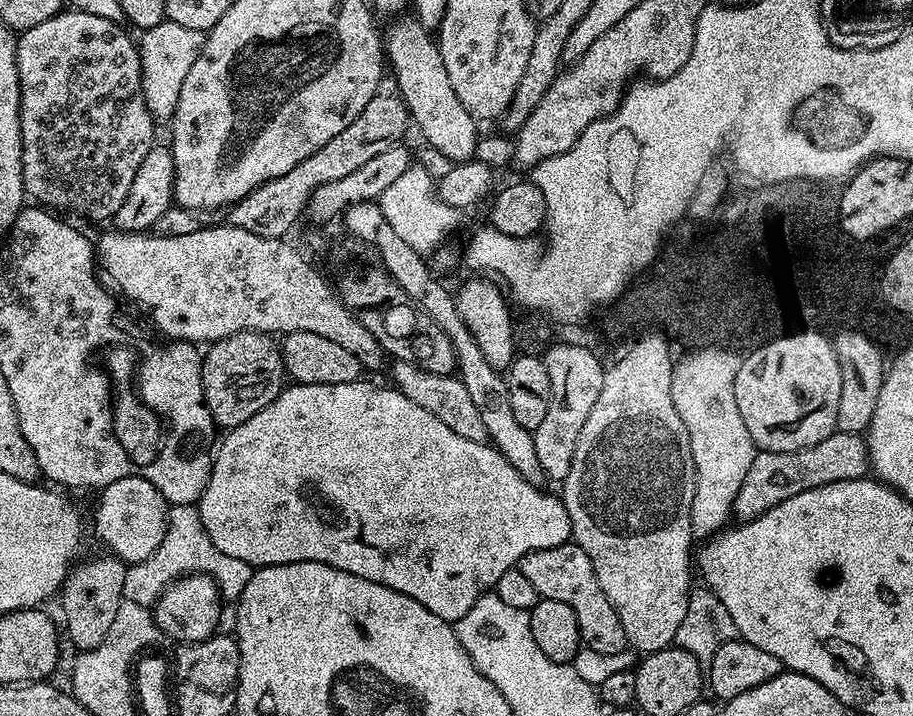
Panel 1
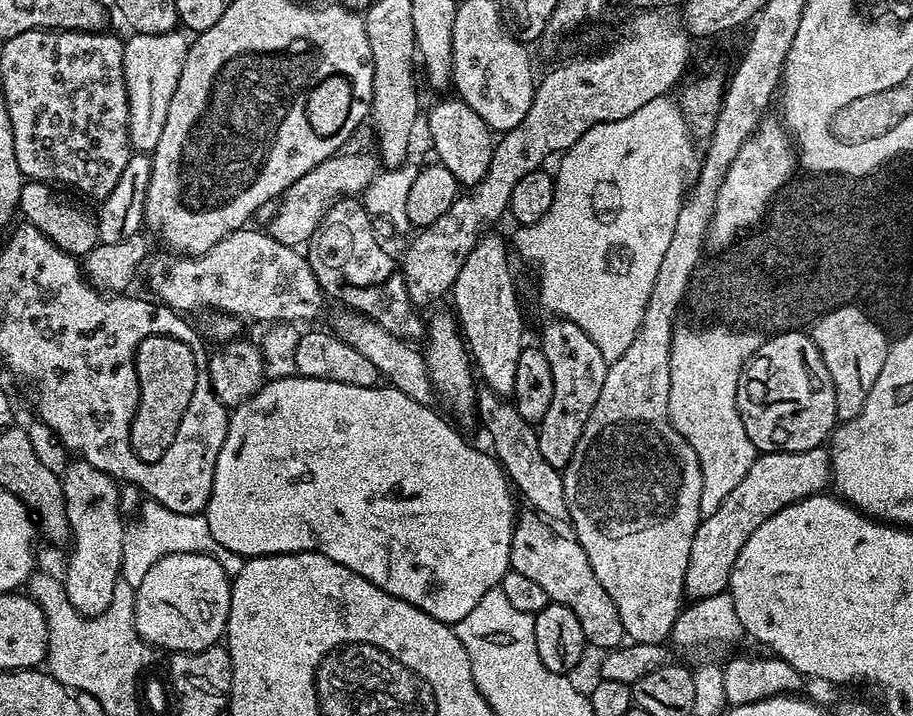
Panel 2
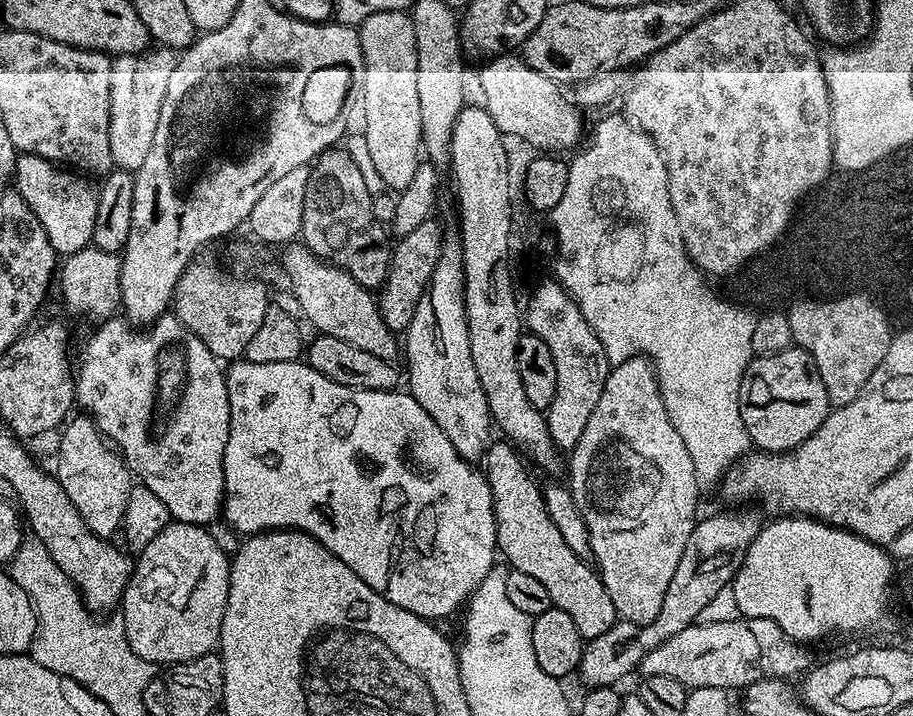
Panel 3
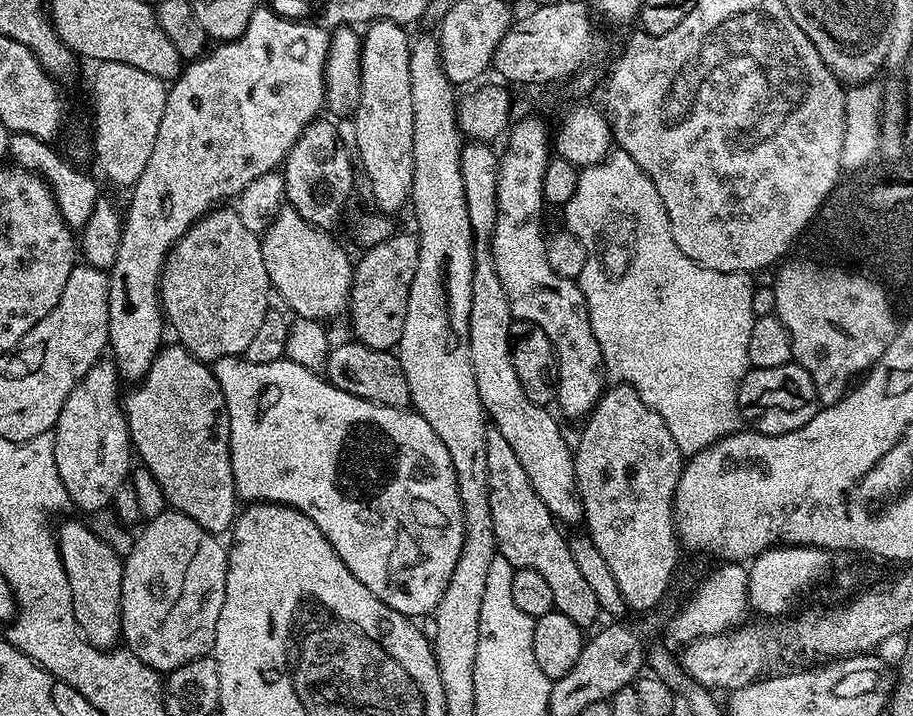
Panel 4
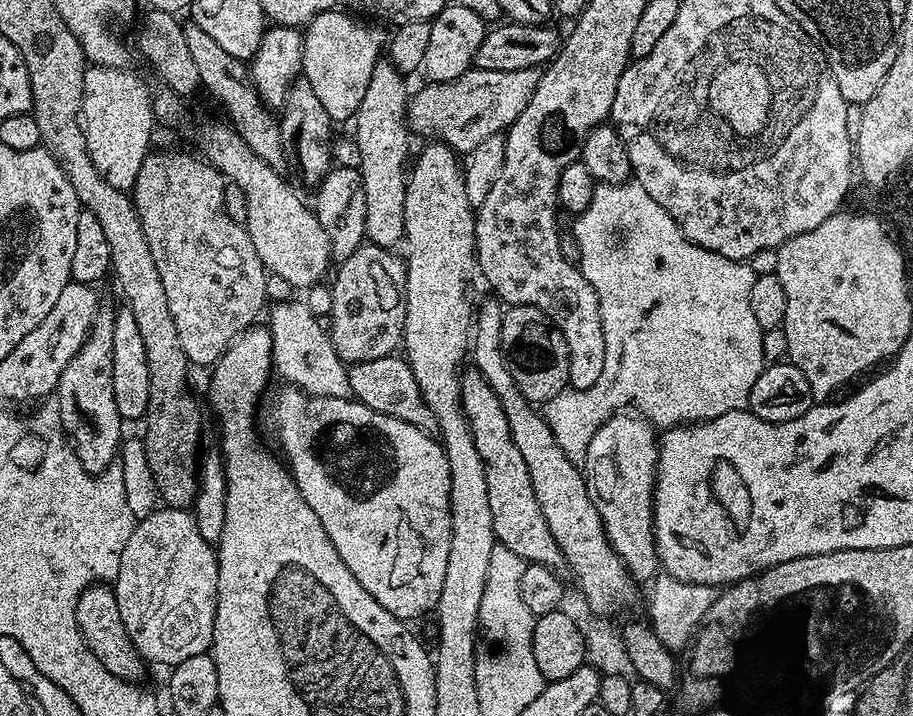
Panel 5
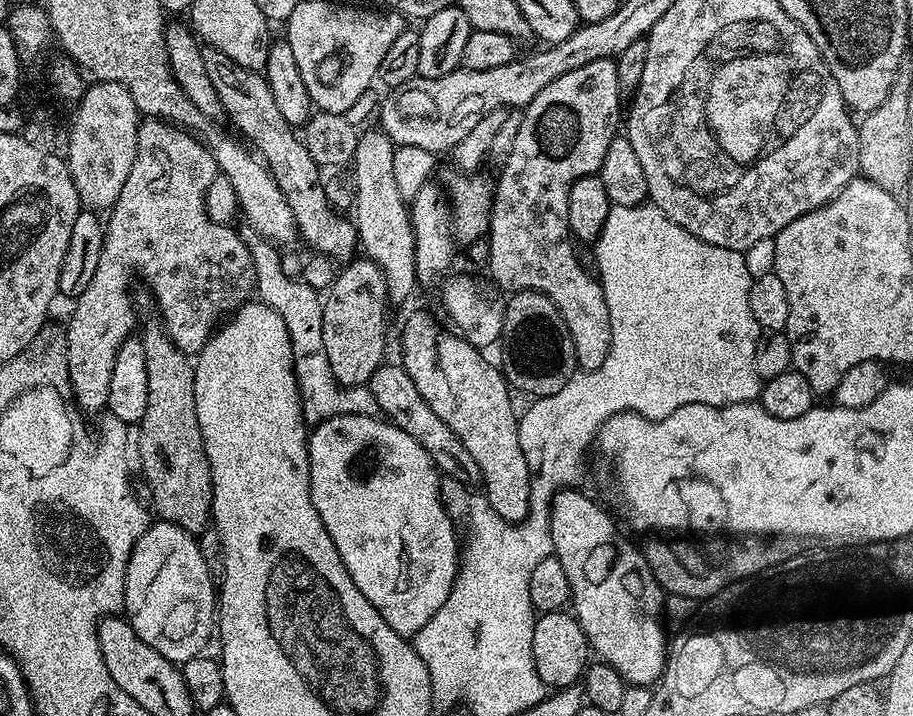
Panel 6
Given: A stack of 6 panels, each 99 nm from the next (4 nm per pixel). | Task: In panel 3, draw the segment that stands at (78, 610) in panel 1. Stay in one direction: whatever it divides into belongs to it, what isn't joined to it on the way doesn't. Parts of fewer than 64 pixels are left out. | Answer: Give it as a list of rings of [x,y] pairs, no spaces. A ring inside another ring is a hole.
[[[73,415],[63,425],[64,433],[60,436],[60,457],[56,460],[54,475],[62,490],[66,490],[70,502],[74,502],[82,522],[86,522],[86,526],[90,526],[94,534],[103,538],[112,538],[115,532],[117,535],[121,531],[124,523],[126,498],[130,498],[134,477],[128,470],[128,463],[100,433],[91,416],[79,415]]]

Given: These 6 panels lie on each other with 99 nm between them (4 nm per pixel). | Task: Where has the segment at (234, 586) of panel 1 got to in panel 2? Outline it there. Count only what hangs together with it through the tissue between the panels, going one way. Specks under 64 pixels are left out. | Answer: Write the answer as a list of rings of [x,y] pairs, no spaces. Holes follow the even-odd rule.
[[[145,499],[132,519],[124,526],[124,549],[120,567],[123,583],[129,584],[129,589],[135,590],[150,568],[166,555],[209,555],[210,558],[216,559],[232,578],[242,570],[245,557],[234,554],[234,550],[226,550],[226,546],[222,546],[222,542],[218,542],[214,534],[210,534],[207,515],[178,514],[174,510],[166,510],[166,506],[162,506],[156,500]]]

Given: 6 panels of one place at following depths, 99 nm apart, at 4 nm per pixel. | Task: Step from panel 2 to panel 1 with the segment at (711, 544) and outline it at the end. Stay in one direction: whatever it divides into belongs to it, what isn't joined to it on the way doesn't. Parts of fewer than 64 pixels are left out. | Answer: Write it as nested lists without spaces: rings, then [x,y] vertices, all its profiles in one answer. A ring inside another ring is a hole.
[[[837,430],[822,438],[822,442],[797,452],[760,450],[754,462],[750,462],[750,470],[746,470],[746,478],[738,489],[738,498],[734,498],[732,511],[737,521],[753,520],[766,514],[766,510],[778,506],[778,502],[794,498],[794,494],[802,494],[818,486],[830,486],[830,482],[859,480],[867,477],[869,472],[868,441],[858,432]]]

